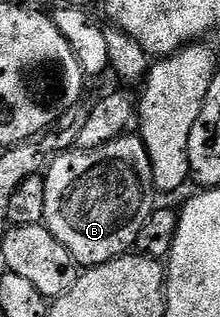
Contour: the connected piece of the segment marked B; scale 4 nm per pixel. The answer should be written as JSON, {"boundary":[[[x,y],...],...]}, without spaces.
{"boundary":[[[123,134],[104,146],[96,146],[92,150],[75,147],[73,150],[67,150],[55,155],[51,160],[54,161],[51,162],[50,169],[48,169],[48,164],[44,172],[44,223],[46,229],[66,247],[68,254],[72,254],[72,258],[78,265],[86,268],[95,268],[97,264],[114,260],[117,256],[127,255],[138,243],[140,226],[144,226],[144,222],[148,222],[148,218],[154,213],[156,207],[156,201],[154,201],[156,189],[154,187],[154,179],[152,178],[152,162],[148,158],[148,150],[144,146],[141,136],[137,134]]]}

